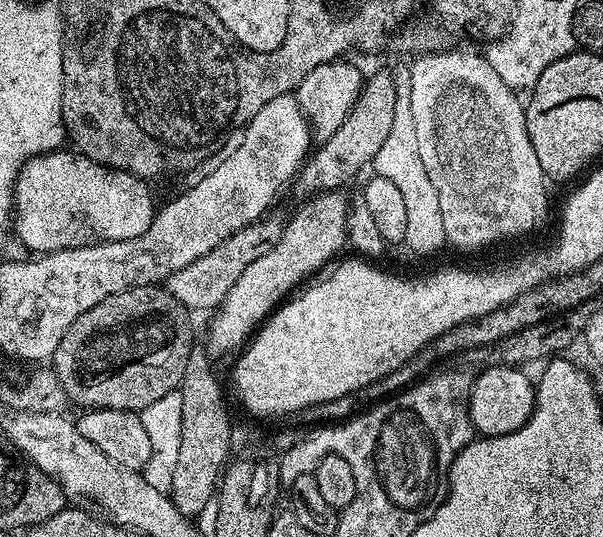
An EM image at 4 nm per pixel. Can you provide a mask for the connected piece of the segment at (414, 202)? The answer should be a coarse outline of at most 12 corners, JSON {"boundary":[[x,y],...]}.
{"boundary":[[397,111],[370,168],[406,201],[402,241],[445,247],[438,190],[422,166],[414,118]]}

